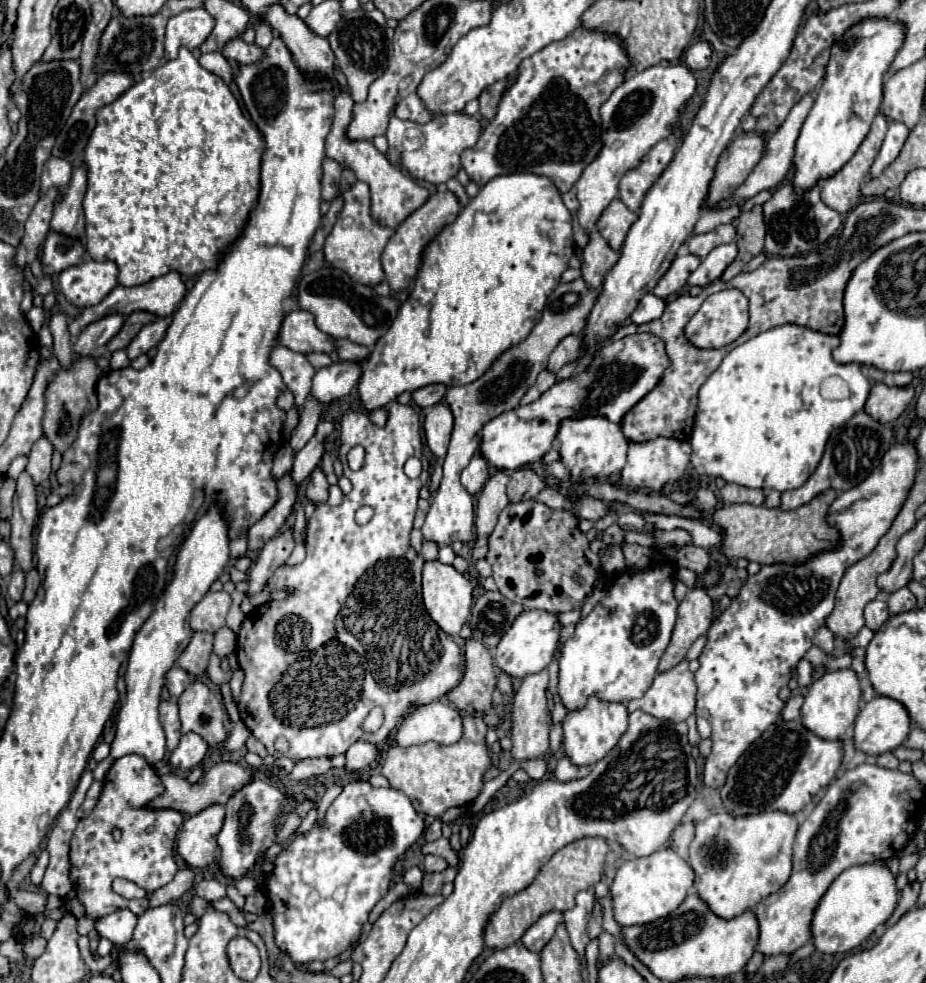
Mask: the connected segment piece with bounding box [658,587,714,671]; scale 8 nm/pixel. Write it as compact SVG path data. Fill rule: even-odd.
M700 587L690 589L684 601L680 601L676 627L672 631L670 645L660 659L658 671L668 671L686 657L690 645L710 629L712 613L712 599L706 595L706 591Z

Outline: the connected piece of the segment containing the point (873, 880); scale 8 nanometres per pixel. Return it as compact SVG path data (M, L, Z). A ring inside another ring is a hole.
M860 863L860 865L852 865L850 869L842 871L834 883L830 885L830 889L824 893L824 897L820 899L816 911L814 911L814 919L812 919L812 941L816 945L816 949L820 953L846 953L850 949L856 949L862 941L866 941L874 929L882 923L886 923L890 919L890 915L894 913L898 903L898 887L896 887L896 875L886 867L886 863Z

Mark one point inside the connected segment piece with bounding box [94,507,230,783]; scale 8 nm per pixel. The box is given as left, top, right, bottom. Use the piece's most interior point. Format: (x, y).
(166, 632)

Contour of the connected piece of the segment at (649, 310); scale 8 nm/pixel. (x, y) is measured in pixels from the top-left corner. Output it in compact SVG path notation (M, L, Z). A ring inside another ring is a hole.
M646 293L646 295L640 299L638 307L632 311L630 319L632 319L632 323L636 323L636 325L654 321L654 319L658 319L658 317L664 313L664 307L666 307L666 303L664 303L660 297L656 297L656 295L652 295L652 293Z

